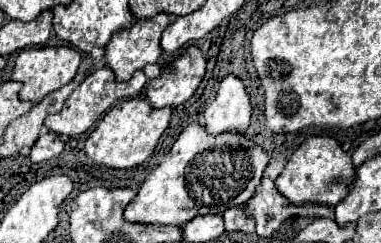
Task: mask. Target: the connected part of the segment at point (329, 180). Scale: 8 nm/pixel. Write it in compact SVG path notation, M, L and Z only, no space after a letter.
M307 137L297 151L287 161L283 173L275 179L277 189L291 201L291 203L321 203L321 205L335 205L339 203L347 191L349 183L355 177L355 167L351 157L341 149L341 145L333 137Z

